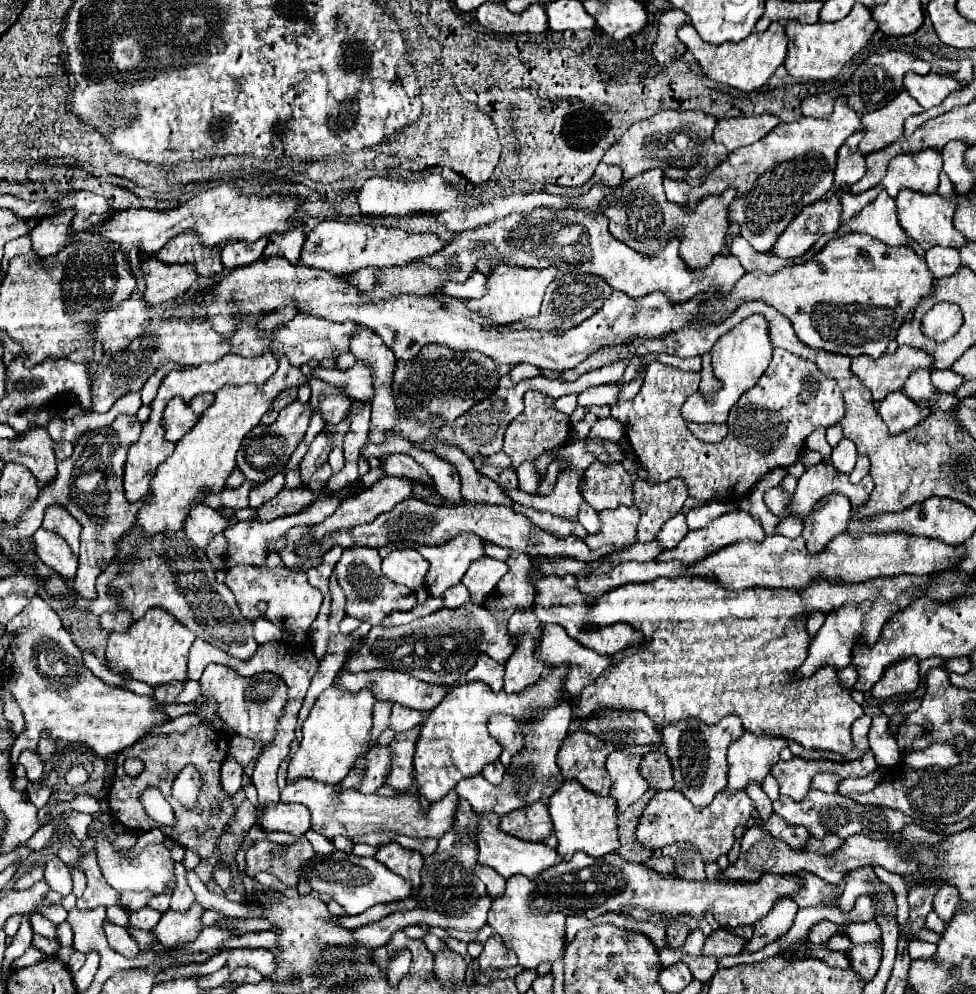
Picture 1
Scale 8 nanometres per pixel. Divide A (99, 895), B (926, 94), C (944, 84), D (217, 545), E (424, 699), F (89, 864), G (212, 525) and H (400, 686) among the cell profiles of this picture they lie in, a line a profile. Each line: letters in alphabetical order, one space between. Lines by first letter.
A F
B C
D
E H
G

